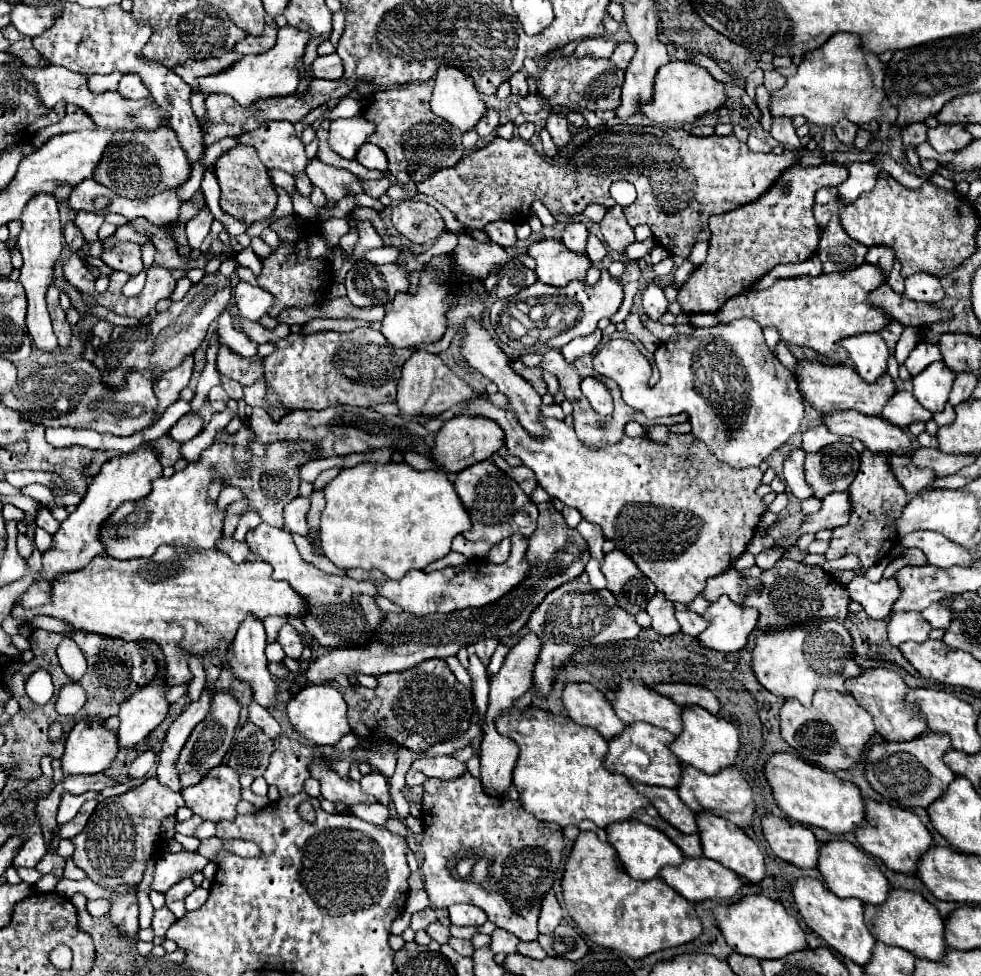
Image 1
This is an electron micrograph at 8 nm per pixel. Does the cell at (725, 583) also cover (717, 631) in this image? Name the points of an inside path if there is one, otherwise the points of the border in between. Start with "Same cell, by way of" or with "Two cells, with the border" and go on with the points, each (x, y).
Two cells, with the border (711, 603), (716, 602), (720, 596), (726, 595), (732, 602), (742, 605)

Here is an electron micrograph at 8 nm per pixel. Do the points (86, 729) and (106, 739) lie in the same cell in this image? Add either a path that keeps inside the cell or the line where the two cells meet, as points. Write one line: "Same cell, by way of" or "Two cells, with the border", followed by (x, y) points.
Same cell, by way of (95, 741)

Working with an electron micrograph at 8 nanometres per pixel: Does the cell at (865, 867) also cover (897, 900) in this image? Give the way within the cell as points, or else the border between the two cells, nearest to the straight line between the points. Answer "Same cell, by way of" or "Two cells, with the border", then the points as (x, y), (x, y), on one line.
Two cells, with the border (865, 905), (871, 904), (877, 906), (880, 904), (884, 904), (884, 902), (886, 902), (886, 900), (888, 899), (888, 894), (890, 893), (891, 889)

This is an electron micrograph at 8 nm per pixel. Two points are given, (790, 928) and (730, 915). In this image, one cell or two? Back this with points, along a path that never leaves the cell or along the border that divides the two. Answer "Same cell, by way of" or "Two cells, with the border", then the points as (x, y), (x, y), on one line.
Same cell, by way of (770, 940)

